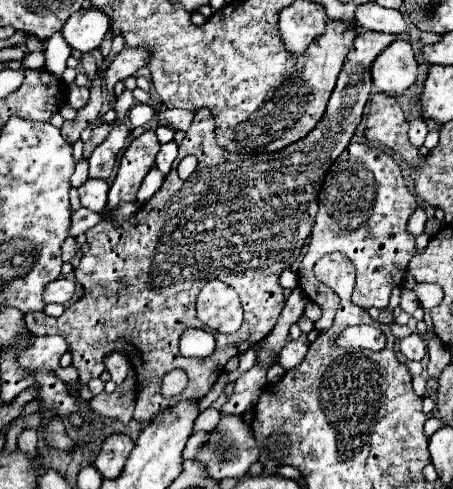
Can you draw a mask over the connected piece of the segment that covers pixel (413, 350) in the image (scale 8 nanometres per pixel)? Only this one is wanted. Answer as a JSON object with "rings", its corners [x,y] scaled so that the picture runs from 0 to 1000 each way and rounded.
{"rings":[[[907,683],[907,687],[885,695],[881,716],[885,716],[885,724],[898,736],[934,736],[934,728],[938,728],[938,699],[934,699],[934,691],[925,683]]]}

